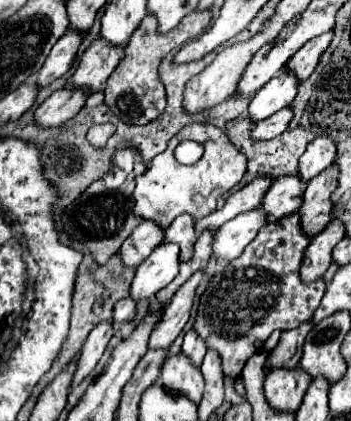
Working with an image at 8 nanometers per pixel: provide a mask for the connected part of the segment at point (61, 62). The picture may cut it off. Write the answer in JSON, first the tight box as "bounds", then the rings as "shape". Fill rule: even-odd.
{"bounds":[38,29,84,87],"shape":[[[68,29],[68,31],[56,41],[56,45],[52,47],[52,51],[50,51],[50,55],[48,55],[44,67],[42,67],[40,73],[38,73],[38,85],[40,85],[40,87],[44,87],[44,85],[52,83],[54,79],[62,77],[62,75],[72,67],[74,57],[76,57],[76,51],[78,51],[82,39],[84,39],[84,33]]]}

